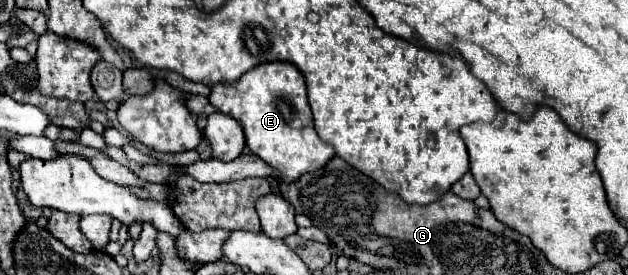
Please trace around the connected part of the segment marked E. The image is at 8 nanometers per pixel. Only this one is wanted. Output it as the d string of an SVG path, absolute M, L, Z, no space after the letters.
M290 62L258 64L244 72L236 84L220 82L212 86L210 104L242 124L248 148L276 168L284 182L292 182L304 172L322 168L334 156L334 148L322 142L314 130L304 76Z

